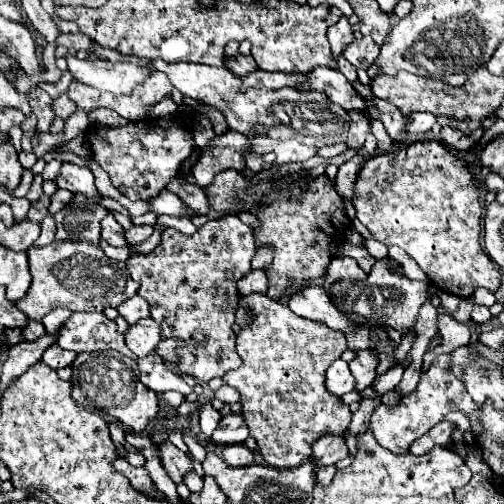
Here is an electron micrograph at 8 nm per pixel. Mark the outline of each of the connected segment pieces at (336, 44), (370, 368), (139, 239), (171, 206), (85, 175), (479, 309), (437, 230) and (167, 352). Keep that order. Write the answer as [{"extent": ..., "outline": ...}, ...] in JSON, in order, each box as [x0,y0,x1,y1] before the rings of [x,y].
[{"extent":[327,15,355,57],"outline":[[[345,15],[333,27],[327,29],[327,39],[331,43],[333,57],[339,57],[341,51],[343,51],[343,47],[355,39],[353,31],[351,31],[351,23],[349,23],[349,19]]]},{"extent":[349,349,377,393],"outline":[[[355,349],[355,359],[349,363],[349,367],[351,367],[351,373],[355,375],[355,381],[357,381],[355,391],[361,393],[361,391],[367,389],[367,387],[373,383],[373,379],[375,379],[377,359],[375,359],[371,353],[363,351],[363,349]]]},{"extent":[125,225,153,245],"outline":[[[141,225],[141,227],[131,227],[127,233],[125,233],[125,239],[129,245],[137,245],[137,243],[143,243],[149,235],[153,233],[153,227],[149,225]]]},{"extent":[149,189,197,217],"outline":[[[163,189],[157,197],[149,199],[149,209],[155,215],[173,215],[173,217],[193,217],[197,215],[189,205],[185,205],[175,193],[169,193],[167,189]]]},{"extent":[55,163,101,205],"outline":[[[63,163],[55,183],[61,189],[69,189],[71,193],[83,193],[95,205],[101,203],[99,191],[95,189],[95,177],[93,177],[89,167],[79,167],[79,165],[73,165],[73,163]]]},{"extent":[471,305,493,323],"outline":[[[475,305],[473,307],[473,311],[471,311],[471,319],[475,319],[475,323],[489,323],[491,319],[493,319],[493,315],[489,313],[489,309],[487,307],[483,307],[483,305]]]},{"extent":[353,135,501,297],"outline":[[[431,135],[421,137],[409,147],[399,147],[397,151],[371,157],[357,177],[353,205],[357,209],[357,219],[373,233],[373,237],[385,245],[399,245],[417,261],[435,287],[457,297],[471,297],[477,287],[497,291],[501,285],[501,267],[491,261],[479,241],[481,187],[475,185],[475,179],[469,175],[465,163],[455,159],[455,153],[439,139],[433,139]]]},{"extent":[157,341,179,363],"outline":[[[161,341],[159,345],[157,345],[157,353],[165,359],[165,361],[169,361],[169,363],[177,363],[177,355],[173,355],[173,349],[179,345],[179,341]]]}]

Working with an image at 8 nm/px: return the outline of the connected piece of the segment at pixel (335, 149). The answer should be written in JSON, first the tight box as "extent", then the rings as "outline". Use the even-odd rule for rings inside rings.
{"extent":[317,141,348,158],"outline":[[[343,141],[340,144],[327,146],[318,150],[317,155],[324,158],[332,158],[338,156],[348,150],[347,144]]]}

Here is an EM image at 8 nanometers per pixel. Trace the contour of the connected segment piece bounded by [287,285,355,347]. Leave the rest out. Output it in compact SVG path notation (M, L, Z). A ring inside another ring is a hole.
M317 285L303 287L301 291L297 291L295 295L289 297L287 307L295 315L307 317L311 321L321 321L321 323L327 323L329 327L333 327L337 331L343 331L347 335L347 341L351 347L351 329L355 323L349 321L345 315L341 315L333 307L333 303L331 303L331 299L323 287L317 287Z

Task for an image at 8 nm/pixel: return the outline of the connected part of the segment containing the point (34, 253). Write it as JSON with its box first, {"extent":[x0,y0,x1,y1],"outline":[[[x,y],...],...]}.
{"extent":[15,241,137,321],"outline":[[[53,241],[47,247],[29,247],[27,255],[33,281],[25,297],[15,305],[33,321],[41,321],[55,307],[69,311],[103,311],[105,307],[117,307],[137,293],[137,283],[129,277],[125,263],[109,259],[99,247],[89,243]]]}

